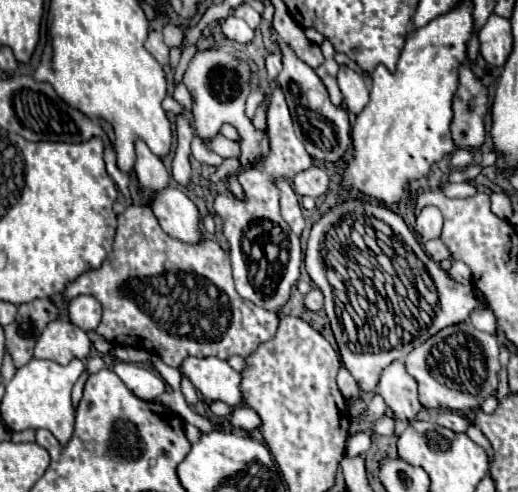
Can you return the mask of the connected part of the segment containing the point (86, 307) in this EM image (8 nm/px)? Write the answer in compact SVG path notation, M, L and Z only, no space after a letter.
M76 296L68 306L68 316L72 324L84 332L90 332L100 324L102 306L94 296Z

